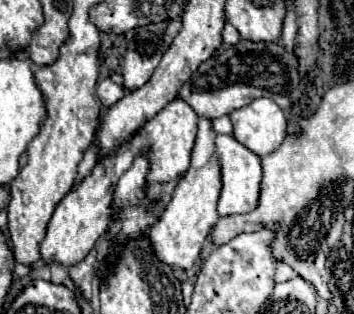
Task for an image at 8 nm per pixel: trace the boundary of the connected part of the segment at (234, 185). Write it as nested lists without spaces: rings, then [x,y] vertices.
[[[219,134],[217,140],[217,156],[221,160],[221,174],[223,174],[223,190],[219,198],[219,216],[233,216],[233,214],[245,214],[257,208],[259,204],[259,186],[261,186],[261,160],[257,154],[253,154],[249,148],[239,144],[233,136]]]

